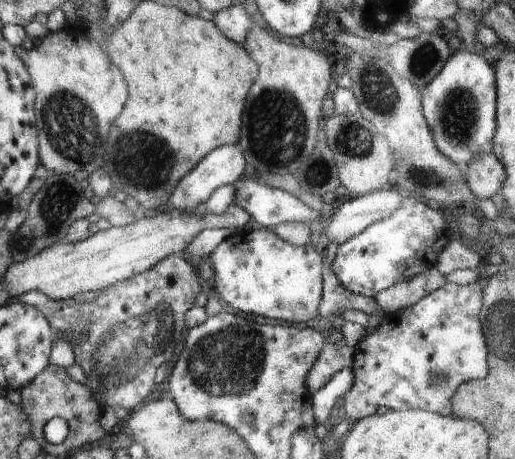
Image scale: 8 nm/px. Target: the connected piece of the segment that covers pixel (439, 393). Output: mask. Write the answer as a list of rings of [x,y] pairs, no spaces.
[[[482,278],[468,285],[445,283],[414,305],[386,314],[380,325],[365,335],[353,348],[354,385],[344,395],[344,415],[349,422],[370,417],[382,410],[426,410],[443,416],[452,413],[451,399],[457,387],[464,382],[481,380],[487,376],[487,357],[490,349],[483,334],[480,312],[483,289],[487,279]]]

